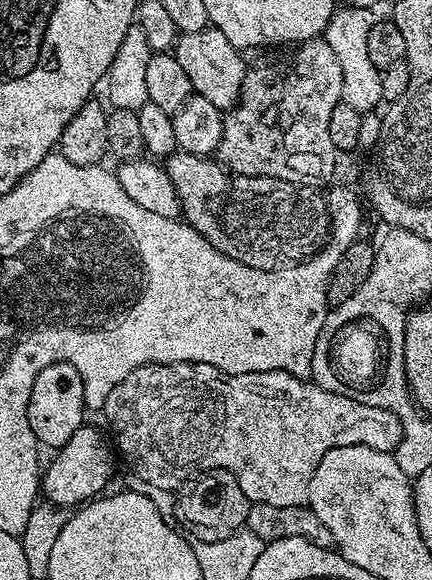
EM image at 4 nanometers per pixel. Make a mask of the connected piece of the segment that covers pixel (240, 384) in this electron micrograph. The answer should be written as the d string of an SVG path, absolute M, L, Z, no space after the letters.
M200 362L149 364L129 372L129 376L125 376L125 380L121 380L121 384L117 384L117 388L113 388L113 392L109 392L101 414L102 417L107 417L108 427L106 426L106 429L113 439L114 449L121 455L122 461L124 458L131 465L132 471L130 473L134 477L140 478L143 482L153 484L162 490L175 492L184 483L190 482L204 472L227 470L236 477L241 490L250 503L260 502L261 504L273 504L274 506L301 506L306 503L307 493L309 492L309 480L313 480L313 472L317 472L317 464L321 464L321 456L325 456L325 452L329 452L333 448L364 446L365 448L373 448L377 452L389 454L399 447L399 441L403 435L401 424L397 420L397 416L393 416L393 412L376 406L370 401L358 403L357 400L351 400L348 396L338 395L337 392L325 392L325 388L315 385L314 382L287 374L284 370L226 374L209 364L201 364Z

